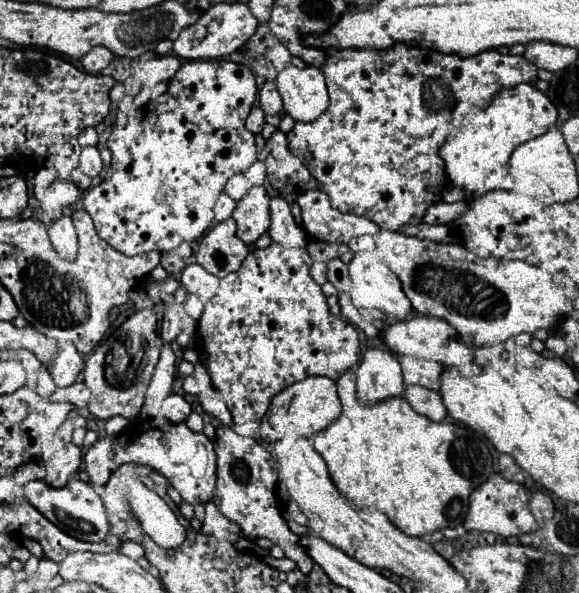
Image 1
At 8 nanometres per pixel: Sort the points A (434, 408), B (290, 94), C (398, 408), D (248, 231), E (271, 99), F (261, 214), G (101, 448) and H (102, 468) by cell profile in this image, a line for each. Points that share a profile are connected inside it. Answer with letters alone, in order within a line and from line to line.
A
B
C
D F
E
G H

